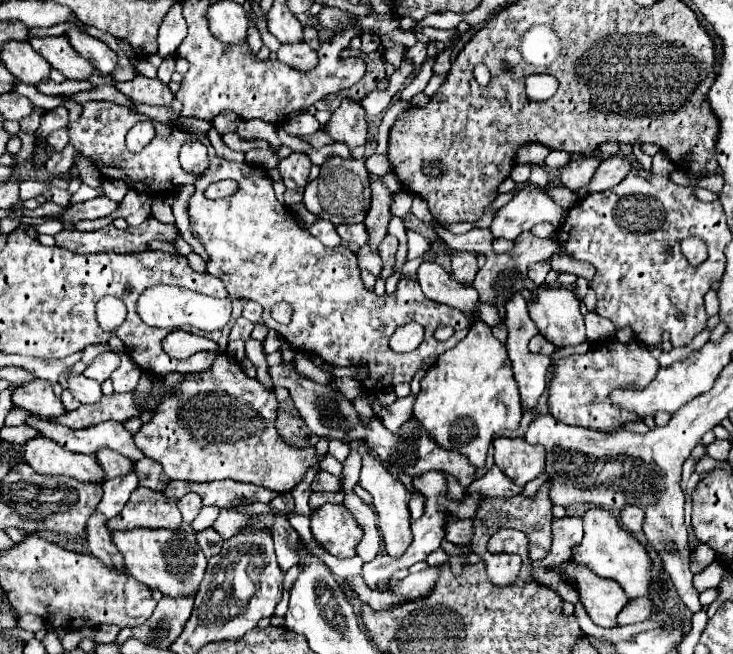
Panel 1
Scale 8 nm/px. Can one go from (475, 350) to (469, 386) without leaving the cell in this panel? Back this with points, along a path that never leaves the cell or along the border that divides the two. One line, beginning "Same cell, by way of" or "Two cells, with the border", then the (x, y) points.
Same cell, by way of (478, 371)

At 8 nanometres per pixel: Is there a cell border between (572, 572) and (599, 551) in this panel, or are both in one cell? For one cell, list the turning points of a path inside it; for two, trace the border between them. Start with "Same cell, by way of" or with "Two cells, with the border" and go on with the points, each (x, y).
Two cells, with the border (572, 560), (575, 563), (585, 564), (585, 567), (589, 567), (599, 577), (617, 581), (630, 600)

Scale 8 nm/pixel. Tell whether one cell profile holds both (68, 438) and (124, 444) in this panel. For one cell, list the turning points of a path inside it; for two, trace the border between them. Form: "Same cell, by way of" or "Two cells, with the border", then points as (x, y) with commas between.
Same cell, by way of (83, 442)

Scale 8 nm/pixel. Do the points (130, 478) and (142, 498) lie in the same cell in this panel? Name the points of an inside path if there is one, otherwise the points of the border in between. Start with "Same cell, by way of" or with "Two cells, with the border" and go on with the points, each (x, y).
Two cells, with the border (108, 520), (122, 513), (132, 492), (137, 490), (139, 486)

